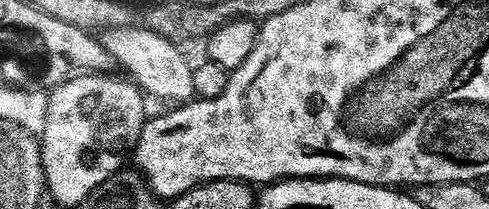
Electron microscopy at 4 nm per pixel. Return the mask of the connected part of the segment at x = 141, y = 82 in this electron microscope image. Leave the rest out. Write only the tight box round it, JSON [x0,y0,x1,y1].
[102,27,196,103]

